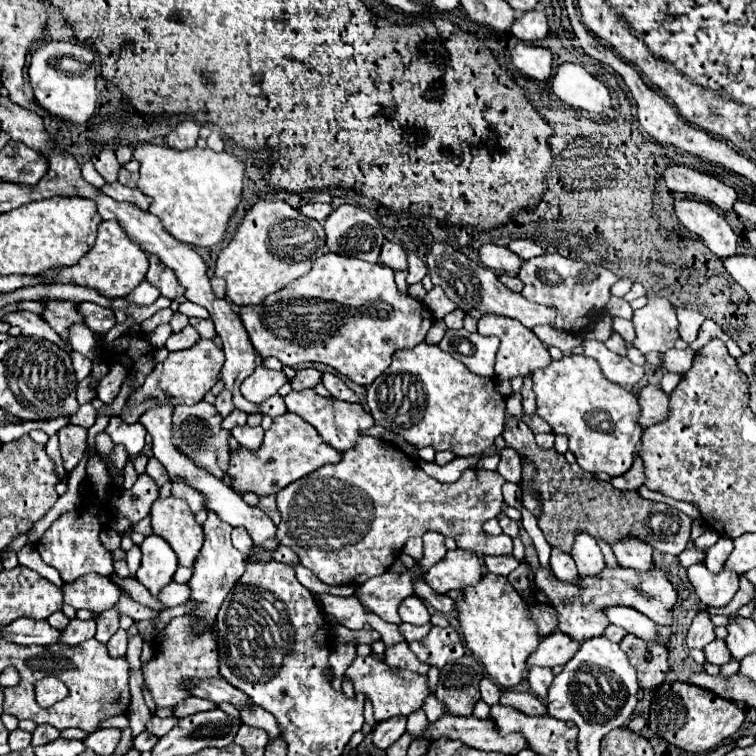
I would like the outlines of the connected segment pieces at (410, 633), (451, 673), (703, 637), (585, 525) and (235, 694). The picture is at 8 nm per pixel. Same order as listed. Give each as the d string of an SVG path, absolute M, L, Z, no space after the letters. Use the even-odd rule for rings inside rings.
M400 623L398 625L398 631L400 635L410 643L410 641L416 641L416 639L422 639L428 631L430 631L432 625L424 625L424 627L416 627L416 625L410 625L410 623Z
M462 655L440 669L436 697L446 705L450 715L472 715L474 705L480 701L478 683L482 677L484 667L472 655Z
M698 613L692 619L692 625L688 629L686 635L686 643L690 649L704 649L710 641L714 641L714 623L710 621L710 617L706 613Z
M508 419L502 437L506 439L508 447L522 447L518 449L518 453L528 455L538 467L536 489L542 499L542 513L538 517L538 527L542 529L546 541L552 547L570 553L574 537L580 531L584 531L592 537L606 541L608 545L618 543L620 539L626 537L634 537L634 539L644 539L644 543L668 555L678 555L686 549L692 519L682 511L666 503L644 499L638 491L618 491L610 483L600 481L594 473L580 469L578 463L570 465L566 457L556 449L540 449L534 443L532 431L528 431L522 421Z
M226 679L200 681L196 683L196 687L192 687L192 695L210 699L214 703L232 703L238 711L244 707L252 707L252 699L246 699L246 695L242 691L236 691L236 687L228 685Z

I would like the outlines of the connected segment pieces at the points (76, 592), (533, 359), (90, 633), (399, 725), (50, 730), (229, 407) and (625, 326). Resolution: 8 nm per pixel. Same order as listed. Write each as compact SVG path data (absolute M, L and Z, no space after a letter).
M88 573L72 583L64 583L62 593L64 603L74 609L88 609L92 613L112 609L120 597L118 585L110 577L96 573Z
M484 315L484 319L478 321L478 333L480 335L496 335L500 339L500 349L496 355L496 379L512 379L512 377L528 377L538 367L546 367L550 363L550 353L544 347L544 343L522 323L516 323L512 319L496 317L496 315Z
M72 619L72 621L68 623L68 627L60 631L60 643L78 645L78 643L84 643L86 639L94 637L94 633L96 633L96 623L94 623L94 621Z
M396 715L392 719L386 719L382 723L374 725L374 745L378 749L388 749L396 739L400 739L400 735L406 731L406 717L404 715Z
M38 725L36 731L32 733L32 747L38 747L42 743L50 743L54 739L60 737L60 731L54 729L54 727L48 727L48 725Z
M224 389L224 391L222 391L218 397L216 397L216 403L214 403L214 407L218 409L218 413L220 413L222 417L230 415L230 413L234 411L234 405L232 405L232 393Z
M614 317L612 327L614 327L614 331L616 331L616 333L620 333L620 335L624 337L624 341L628 341L628 343L630 343L630 341L634 339L634 327L632 327L632 323L630 323L628 319Z

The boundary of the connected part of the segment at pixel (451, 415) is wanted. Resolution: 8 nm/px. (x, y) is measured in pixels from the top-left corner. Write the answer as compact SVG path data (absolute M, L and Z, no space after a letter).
M426 341L418 343L412 349L396 351L392 355L392 363L388 373L380 375L370 387L366 395L366 403L376 425L392 429L402 435L406 441L414 443L418 449L432 445L436 451L452 451L454 455L480 455L486 447L490 447L504 431L504 403L506 399L498 393L496 381L492 377L482 377L472 373L464 363L456 361L452 355L440 351L438 345L430 345Z

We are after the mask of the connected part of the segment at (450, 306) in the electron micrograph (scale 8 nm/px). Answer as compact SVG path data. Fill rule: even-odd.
M434 287L432 291L428 291L422 303L428 307L428 311L432 311L436 319L442 319L446 313L456 309L456 305L446 297L446 293L440 287Z

